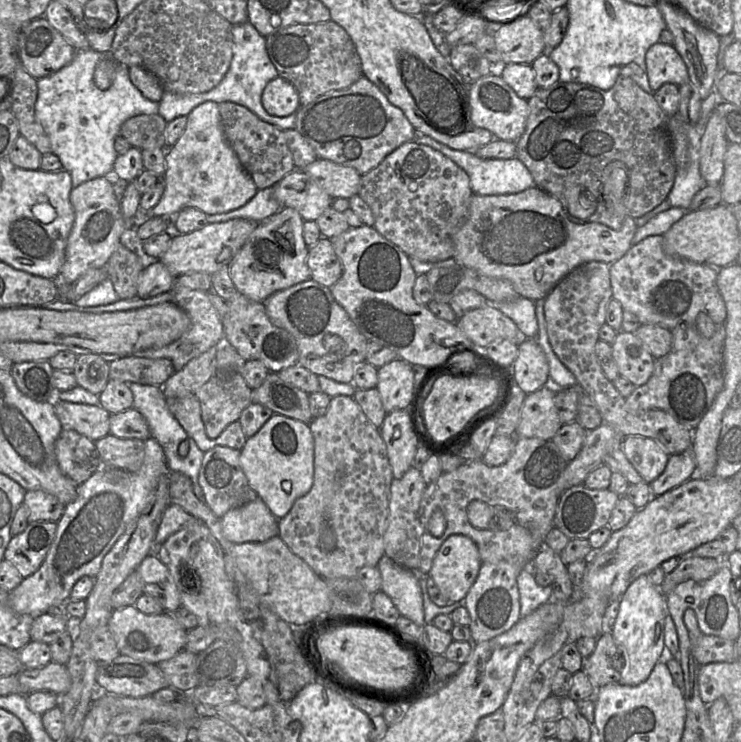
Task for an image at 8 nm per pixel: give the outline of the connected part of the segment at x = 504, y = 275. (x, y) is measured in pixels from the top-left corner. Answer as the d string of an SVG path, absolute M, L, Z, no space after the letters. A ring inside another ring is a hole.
M538 187L507 195L473 193L469 216L454 237L454 259L486 276L509 281L520 296L537 301L546 299L556 285L576 268L592 261L611 265L619 260L631 248L637 229L636 219L631 217L624 220L620 230L596 222L583 225L573 223L564 212L561 202Z

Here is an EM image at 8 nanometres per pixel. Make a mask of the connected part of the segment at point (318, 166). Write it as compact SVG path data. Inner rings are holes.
M318 158L303 169L333 199L358 195L361 175L352 167Z

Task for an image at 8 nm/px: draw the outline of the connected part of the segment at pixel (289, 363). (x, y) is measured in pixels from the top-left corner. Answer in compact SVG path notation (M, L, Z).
M239 292L227 302L228 313L222 320L223 341L231 345L242 361L260 360L269 372L299 365L299 351L295 339L284 329L275 326L269 319L263 303L248 299Z

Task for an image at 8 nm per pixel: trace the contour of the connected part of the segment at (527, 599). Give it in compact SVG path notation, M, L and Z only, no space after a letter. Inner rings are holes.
M524 568L517 577L520 600L520 616L525 617L539 606L550 601L552 586L542 587L535 581L535 572L531 568Z

